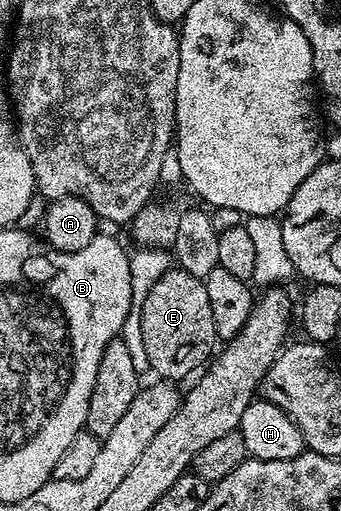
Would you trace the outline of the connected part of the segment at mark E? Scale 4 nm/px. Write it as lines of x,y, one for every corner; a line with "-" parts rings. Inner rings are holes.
169,267
169,270
167,270
162,276
158,278
158,283
154,284
154,287
150,288
149,295
146,296
146,300
143,301
143,307
138,311
138,317
140,317
142,320
142,342
145,345
149,369
152,372
155,371
158,374
156,376
160,377
161,379
170,382
178,382
178,379
186,377
196,368
199,367
198,369
201,369
209,361
209,358
215,351
214,344
217,343
218,339
216,337
216,329
214,328
214,316
211,315
210,296
207,295
203,279
190,275
180,267

